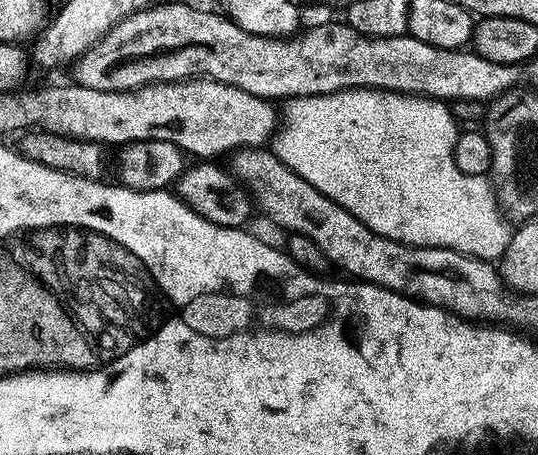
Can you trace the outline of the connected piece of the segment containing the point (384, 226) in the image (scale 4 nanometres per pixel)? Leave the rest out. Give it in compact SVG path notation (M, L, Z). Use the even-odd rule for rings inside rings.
M357 88L315 97L291 97L285 105L280 130L272 139L272 151L300 179L312 183L320 195L339 204L376 235L404 245L454 249L489 262L501 258L510 242L512 225L502 218L495 186L486 177L464 175L456 167L454 144L460 129L447 102Z

